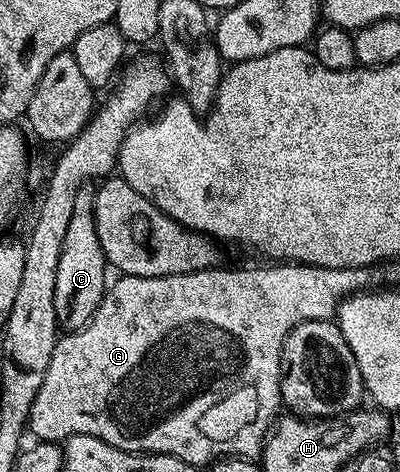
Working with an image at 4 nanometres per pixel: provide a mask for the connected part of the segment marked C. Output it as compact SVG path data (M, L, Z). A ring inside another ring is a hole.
M92 180L80 184L72 204L72 220L68 220L68 232L64 232L64 248L60 248L60 264L56 264L56 290L54 308L59 323L67 331L79 330L96 312L108 289L108 263L100 248L100 236L96 236L94 200L97 183Z

